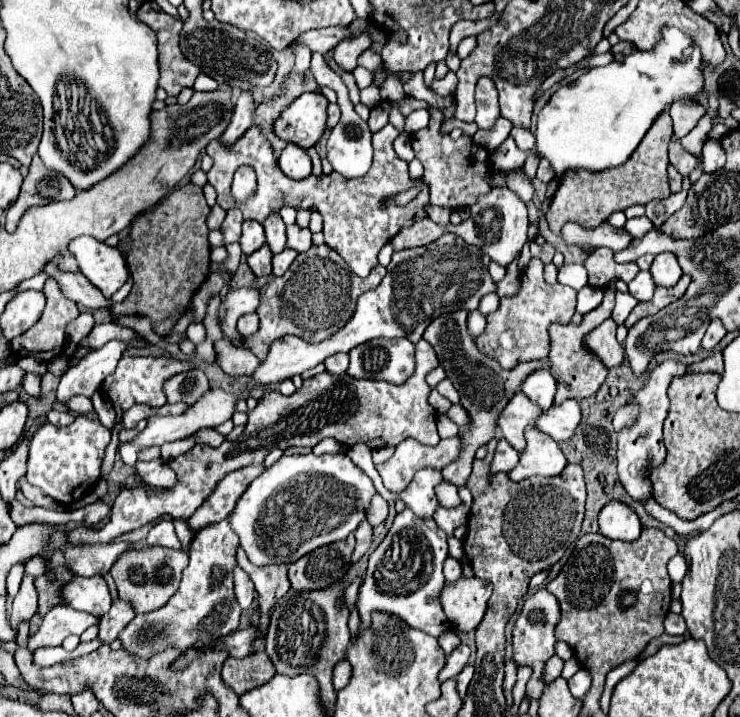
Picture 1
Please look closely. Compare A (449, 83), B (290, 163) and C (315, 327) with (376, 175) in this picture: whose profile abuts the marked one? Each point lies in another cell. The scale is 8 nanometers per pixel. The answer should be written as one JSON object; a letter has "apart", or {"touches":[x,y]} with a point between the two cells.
{"A":"apart","B":{"touches":[287,175]},"C":{"touches":[348,264]}}

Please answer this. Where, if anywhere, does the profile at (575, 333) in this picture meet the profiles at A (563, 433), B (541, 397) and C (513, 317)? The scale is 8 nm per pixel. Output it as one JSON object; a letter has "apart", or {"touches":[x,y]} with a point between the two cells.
{"A":{"touches":[566,400]},"B":{"touches":[557,385]},"C":{"touches":[550,336]}}

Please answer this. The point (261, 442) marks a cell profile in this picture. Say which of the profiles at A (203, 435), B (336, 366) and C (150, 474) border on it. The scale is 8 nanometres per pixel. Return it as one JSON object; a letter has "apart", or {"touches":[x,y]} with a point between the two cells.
{"A":{"touches":[210,444]},"B":{"touches":[335,373]},"C":{"touches":[176,479]}}

